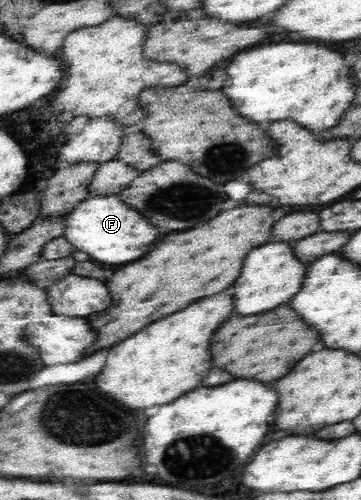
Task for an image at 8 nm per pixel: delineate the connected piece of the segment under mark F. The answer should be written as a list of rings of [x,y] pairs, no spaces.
[[[113,194],[91,196],[79,203],[65,218],[63,235],[75,249],[86,252],[95,261],[109,265],[125,265],[147,255],[147,251],[155,247],[159,231],[139,211],[119,199],[118,194]]]

